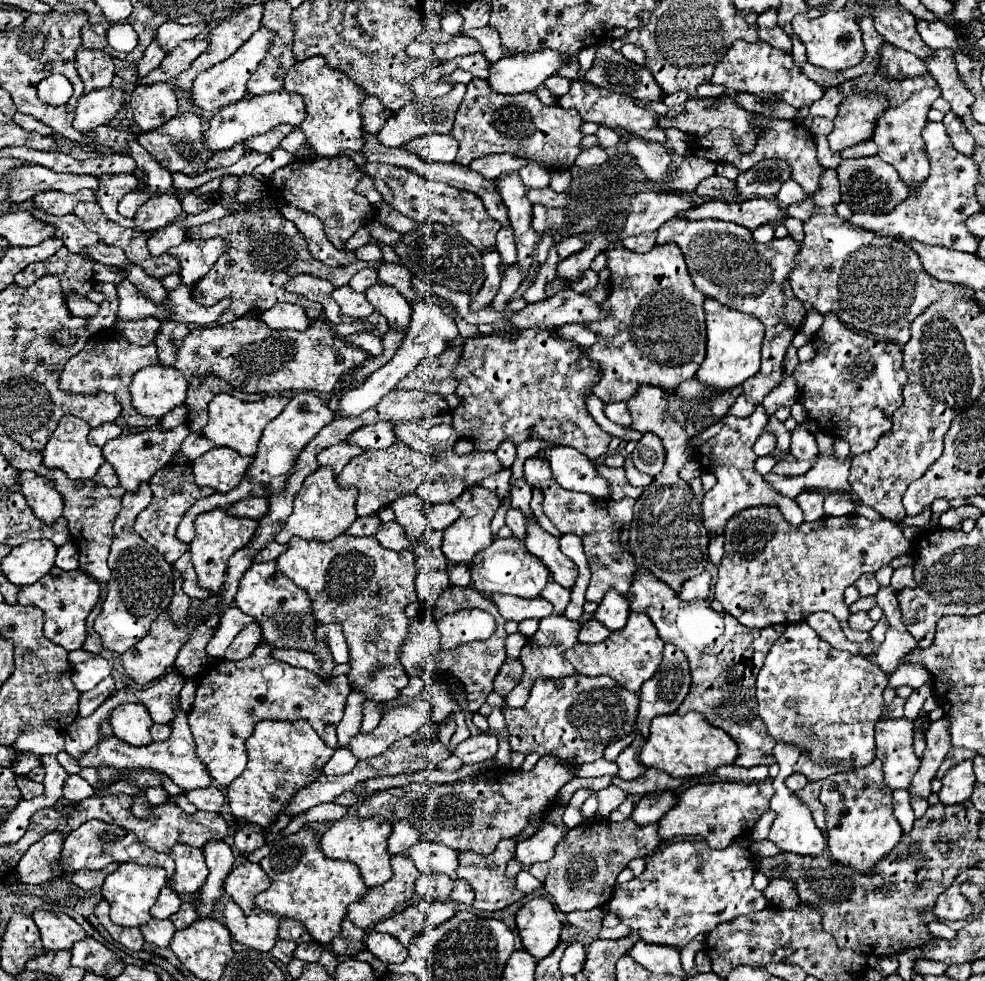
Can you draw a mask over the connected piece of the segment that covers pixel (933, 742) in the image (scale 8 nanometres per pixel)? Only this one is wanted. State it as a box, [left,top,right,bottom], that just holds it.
[910,717,950,797]

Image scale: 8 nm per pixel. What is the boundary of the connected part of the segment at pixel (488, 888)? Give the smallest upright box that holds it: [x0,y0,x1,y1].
[458,839,524,913]

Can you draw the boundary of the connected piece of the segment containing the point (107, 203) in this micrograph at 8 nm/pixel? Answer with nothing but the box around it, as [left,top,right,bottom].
[98,173,138,227]

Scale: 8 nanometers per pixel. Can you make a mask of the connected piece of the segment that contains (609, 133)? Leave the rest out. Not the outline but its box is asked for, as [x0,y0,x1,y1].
[596,127,622,149]

